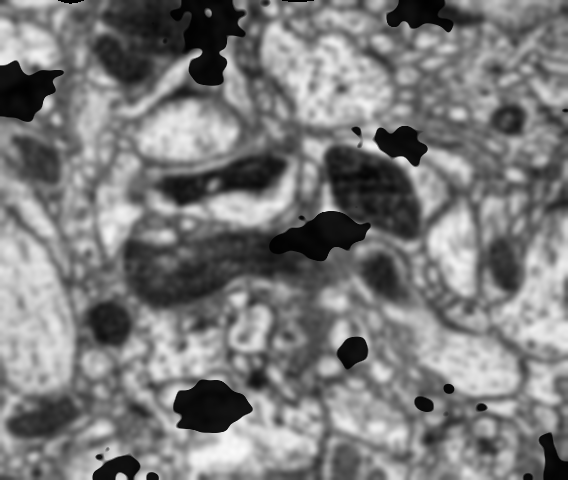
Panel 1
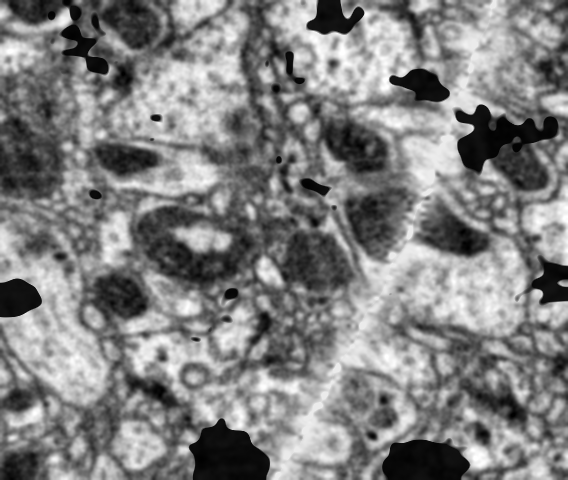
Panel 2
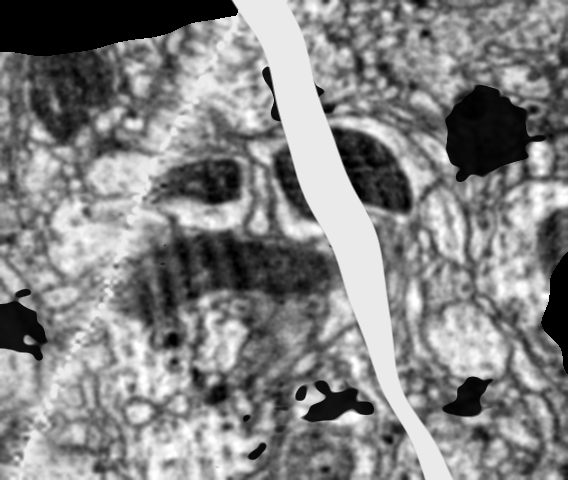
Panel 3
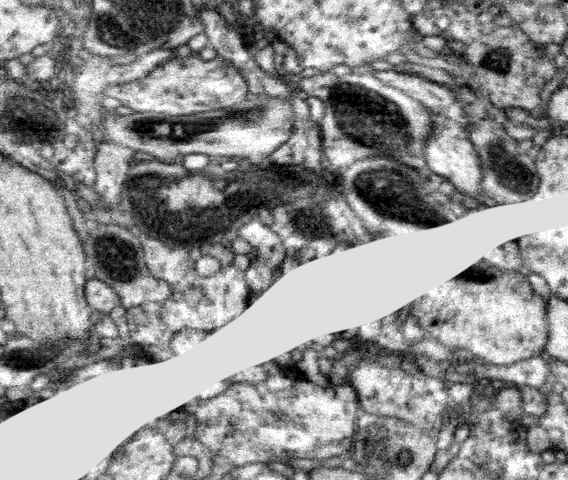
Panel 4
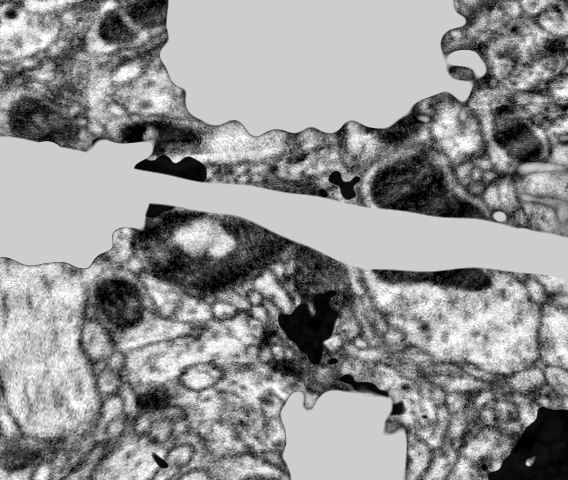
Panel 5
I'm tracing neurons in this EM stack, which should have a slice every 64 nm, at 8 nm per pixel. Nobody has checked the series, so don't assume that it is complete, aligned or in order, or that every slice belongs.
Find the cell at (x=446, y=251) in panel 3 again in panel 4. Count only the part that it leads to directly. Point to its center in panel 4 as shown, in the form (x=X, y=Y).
(x=452, y=155)

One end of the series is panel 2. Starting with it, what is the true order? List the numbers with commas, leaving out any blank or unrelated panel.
2, 5, 4, 1, 3

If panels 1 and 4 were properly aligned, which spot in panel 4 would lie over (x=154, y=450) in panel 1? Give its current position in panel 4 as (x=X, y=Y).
(x=187, y=440)

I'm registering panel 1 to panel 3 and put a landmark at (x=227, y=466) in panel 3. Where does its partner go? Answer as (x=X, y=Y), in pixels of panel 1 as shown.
(x=278, y=457)

